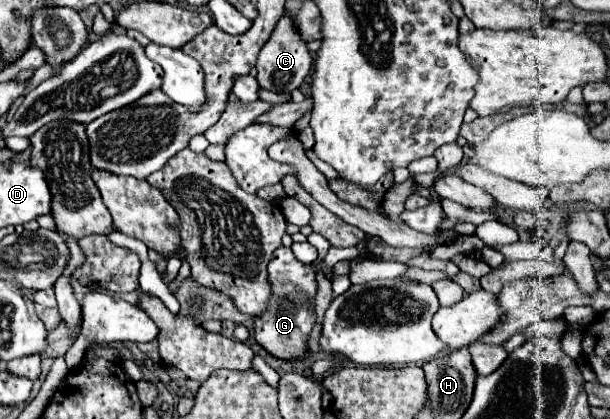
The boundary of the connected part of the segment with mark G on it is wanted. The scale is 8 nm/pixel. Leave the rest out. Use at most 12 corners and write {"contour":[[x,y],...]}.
{"contour":[[279,247],[269,263],[269,309],[253,339],[297,361],[315,325],[315,267]]}

